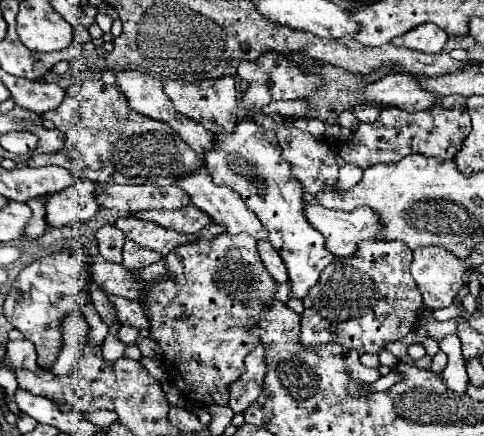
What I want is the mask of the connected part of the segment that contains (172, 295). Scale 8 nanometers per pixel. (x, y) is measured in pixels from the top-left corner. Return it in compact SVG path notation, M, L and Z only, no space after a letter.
M227 232L211 240L193 240L173 248L165 262L171 268L171 276L163 284L149 284L151 300L143 304L151 320L151 338L163 350L163 362L169 380L189 398L209 404L229 404L229 388L243 376L245 356L261 342L253 334L259 316L269 312L275 300L275 280L263 266L257 250L257 242L251 236L231 236Z

